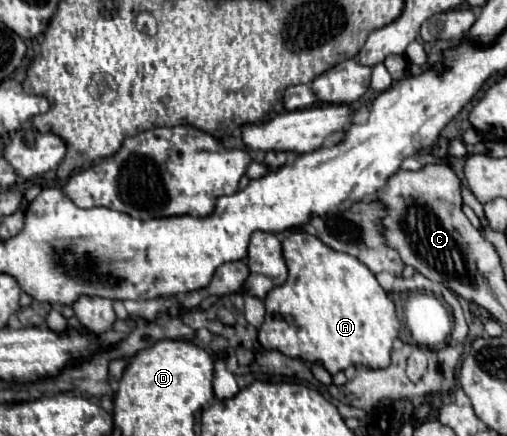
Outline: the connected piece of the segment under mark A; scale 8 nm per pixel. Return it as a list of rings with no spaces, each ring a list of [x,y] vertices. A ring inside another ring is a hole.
[[[301,229],[283,241],[283,259],[289,277],[265,299],[267,315],[259,329],[259,343],[287,357],[321,363],[331,375],[349,365],[385,369],[391,363],[393,339],[399,335],[399,319],[375,275],[353,255],[333,251]],[[277,317],[283,321],[281,333],[275,333]]]

